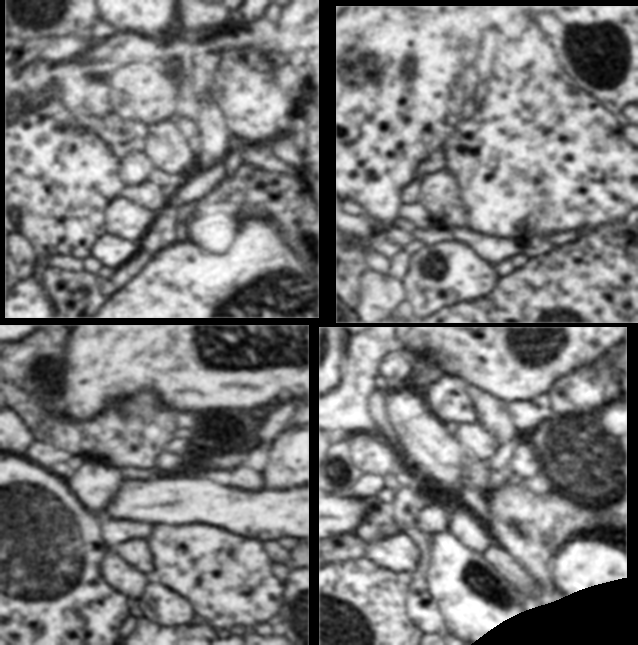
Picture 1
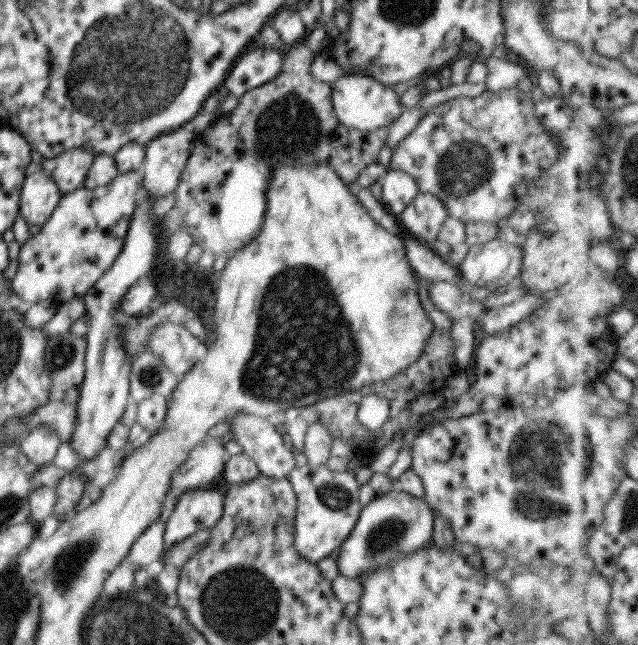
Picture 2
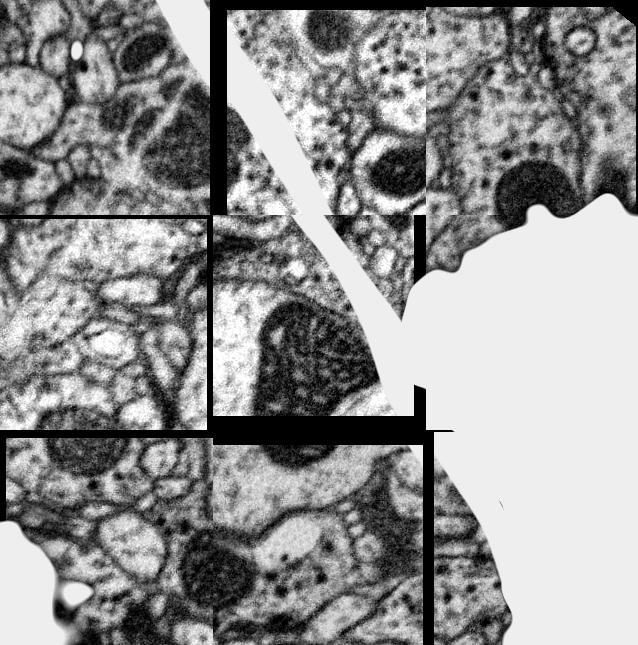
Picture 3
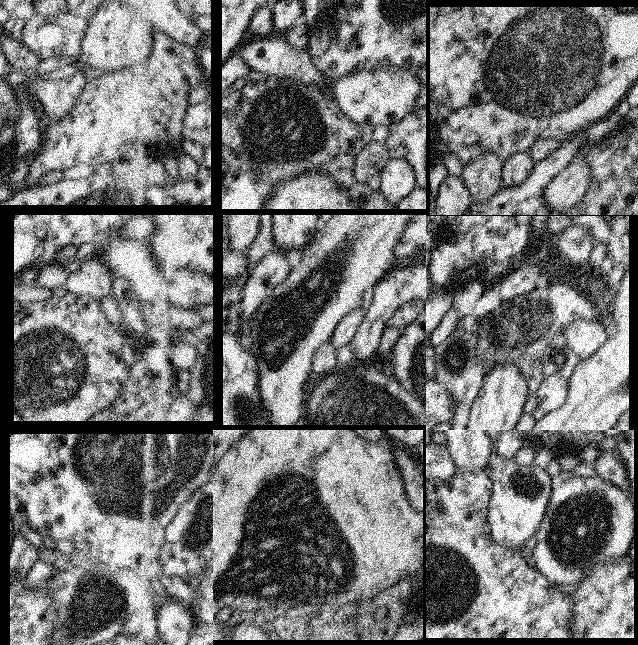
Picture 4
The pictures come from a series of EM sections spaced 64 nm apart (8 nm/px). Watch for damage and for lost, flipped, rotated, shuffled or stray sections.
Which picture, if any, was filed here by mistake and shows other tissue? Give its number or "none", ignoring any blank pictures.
none

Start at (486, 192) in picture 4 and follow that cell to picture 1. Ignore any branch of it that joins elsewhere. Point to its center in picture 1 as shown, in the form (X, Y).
(119, 573)

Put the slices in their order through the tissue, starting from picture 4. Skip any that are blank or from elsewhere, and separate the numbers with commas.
4, 3, 2, 1

